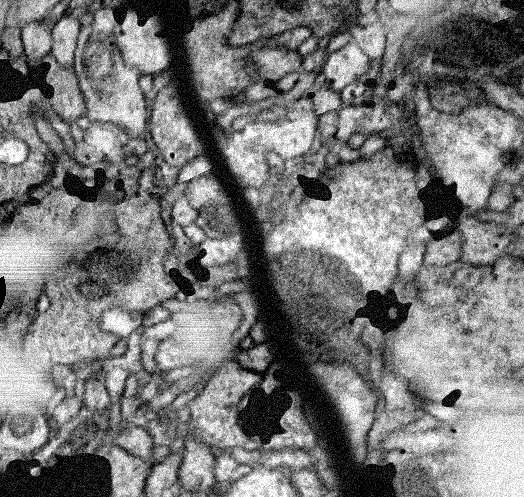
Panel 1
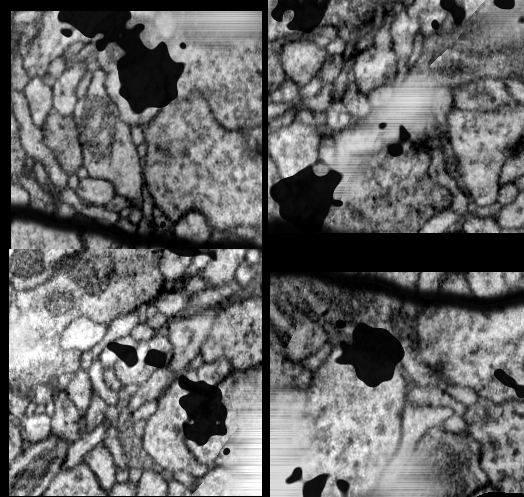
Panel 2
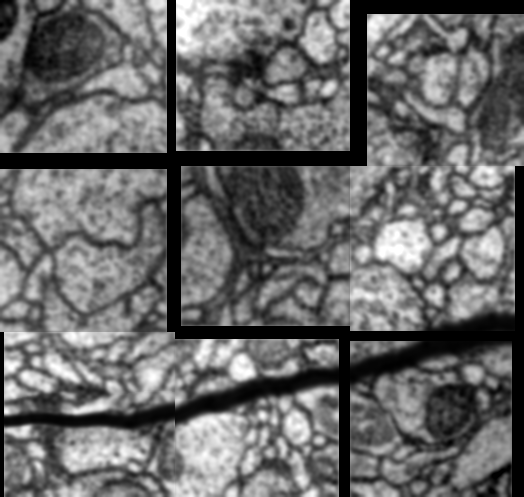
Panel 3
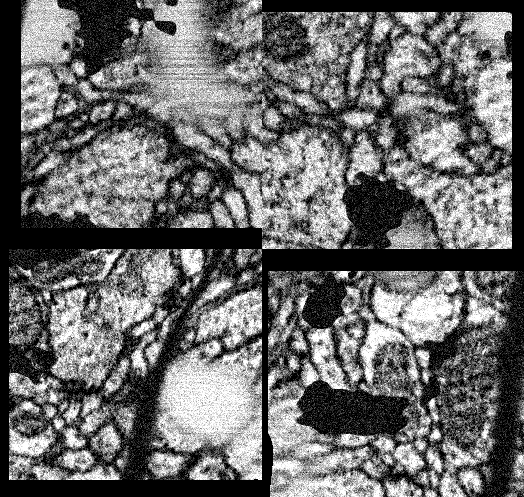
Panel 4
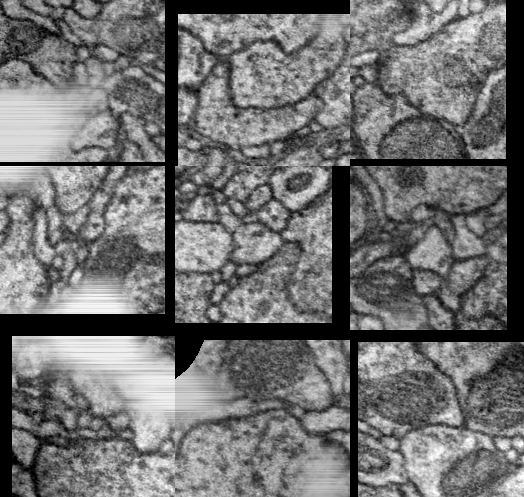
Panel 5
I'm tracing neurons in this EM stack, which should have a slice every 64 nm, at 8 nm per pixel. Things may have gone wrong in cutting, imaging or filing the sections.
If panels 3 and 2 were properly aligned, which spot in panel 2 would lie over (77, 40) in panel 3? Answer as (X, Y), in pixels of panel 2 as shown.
(444, 469)

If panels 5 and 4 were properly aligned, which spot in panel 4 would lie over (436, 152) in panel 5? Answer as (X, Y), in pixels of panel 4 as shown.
(14, 310)

